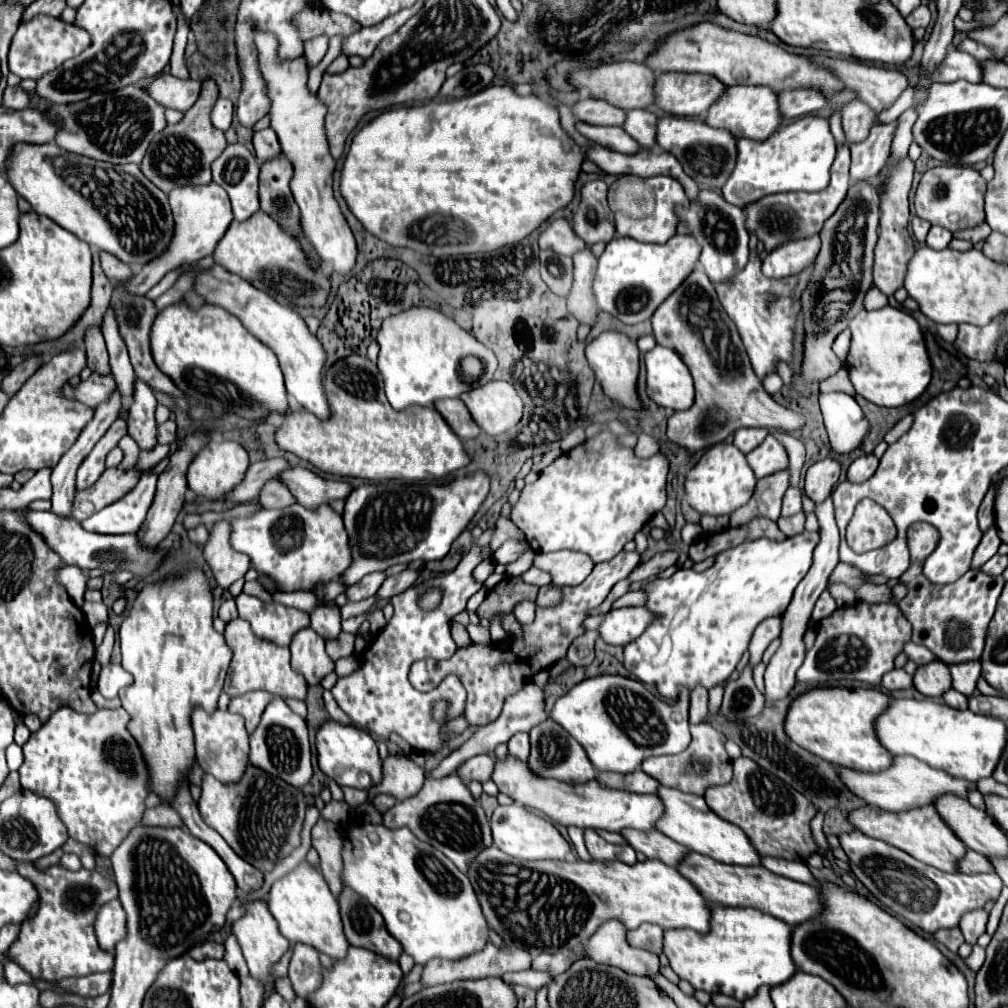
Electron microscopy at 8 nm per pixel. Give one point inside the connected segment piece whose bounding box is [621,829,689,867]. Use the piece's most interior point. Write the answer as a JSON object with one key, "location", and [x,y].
{"location":[654,845]}

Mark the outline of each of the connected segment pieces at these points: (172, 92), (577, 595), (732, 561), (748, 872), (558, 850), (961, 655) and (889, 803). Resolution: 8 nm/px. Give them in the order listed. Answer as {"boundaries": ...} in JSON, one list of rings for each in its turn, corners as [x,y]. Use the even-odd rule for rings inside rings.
{"boundaries":[[[[161,73],[145,89],[153,95],[153,99],[157,99],[157,103],[185,113],[197,101],[201,91],[201,81],[191,81],[191,79],[183,81],[169,73]]],[[[621,551],[611,561],[597,563],[593,573],[583,583],[579,583],[575,587],[569,587],[569,585],[561,587],[563,597],[557,605],[537,607],[535,621],[529,625],[521,625],[523,633],[519,639],[505,639],[503,643],[495,643],[495,645],[493,643],[491,645],[471,643],[467,647],[459,647],[455,651],[455,655],[447,661],[433,661],[433,659],[417,661],[411,667],[409,681],[419,691],[431,691],[445,675],[453,673],[461,679],[461,683],[467,691],[465,713],[463,713],[467,723],[481,727],[481,725],[495,721],[509,695],[521,691],[521,687],[525,687],[525,683],[531,681],[533,675],[537,675],[541,669],[549,669],[555,661],[567,657],[567,649],[573,643],[573,639],[585,633],[583,621],[587,617],[587,611],[597,609],[605,601],[605,597],[609,595],[613,585],[617,581],[627,579],[629,573],[633,571],[633,567],[637,567],[637,565],[639,565],[637,551],[633,551],[633,553]]],[[[803,531],[795,537],[789,537],[781,543],[769,539],[757,539],[751,543],[743,543],[739,547],[727,549],[717,555],[717,561],[707,571],[679,569],[669,579],[655,579],[645,585],[649,593],[647,609],[659,613],[659,617],[651,623],[651,627],[635,641],[625,647],[623,665],[645,685],[655,687],[663,699],[675,699],[679,695],[679,685],[693,689],[695,685],[705,685],[707,689],[729,679],[735,671],[741,655],[747,651],[749,639],[755,627],[771,617],[781,615],[799,581],[805,577],[813,563],[813,549],[817,545],[819,533]]],[[[701,853],[689,855],[677,871],[687,877],[697,891],[701,891],[703,899],[715,905],[725,905],[725,907],[753,907],[759,909],[767,915],[773,915],[775,919],[785,921],[787,925],[799,925],[811,917],[817,917],[821,913],[821,903],[819,903],[819,893],[813,885],[799,883],[781,875],[771,873],[769,869],[757,865],[757,867],[733,867],[733,865],[723,865],[713,859],[707,859]]],[[[515,803],[511,805],[499,805],[491,815],[491,831],[493,831],[493,845],[505,851],[511,857],[517,859],[567,859],[571,853],[571,845],[567,839],[553,827],[551,821],[527,811],[525,807],[519,807]]],[[[915,523],[909,529],[909,551],[913,557],[913,565],[901,577],[901,583],[907,585],[909,593],[903,601],[899,601],[899,609],[913,625],[913,643],[925,645],[943,663],[951,665],[979,659],[985,645],[987,625],[995,613],[995,605],[1003,591],[1005,579],[971,569],[957,583],[949,585],[929,583],[929,579],[925,579],[922,573],[923,561],[935,550],[938,540],[937,529],[933,529],[927,523]]],[[[909,755],[893,757],[893,767],[889,767],[889,771],[879,771],[877,775],[865,775],[865,771],[849,771],[847,767],[843,769],[837,767],[837,775],[841,775],[845,783],[849,783],[849,791],[853,791],[861,801],[885,811],[907,811],[931,805],[943,793],[955,793],[959,797],[967,797],[967,789],[975,787],[975,783],[949,777],[945,771],[933,769]]]]}

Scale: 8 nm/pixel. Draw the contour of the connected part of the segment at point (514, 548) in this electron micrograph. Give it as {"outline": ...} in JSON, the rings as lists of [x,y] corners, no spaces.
{"outline":[[[507,541],[507,543],[503,543],[503,545],[495,551],[493,559],[495,559],[497,563],[507,565],[507,563],[517,561],[517,559],[525,553],[525,549],[527,549],[527,547],[523,547],[523,543],[517,543],[517,541]]]}

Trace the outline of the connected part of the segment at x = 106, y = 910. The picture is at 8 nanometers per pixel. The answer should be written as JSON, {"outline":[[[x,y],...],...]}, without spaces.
{"outline":[[[117,899],[109,901],[99,909],[95,921],[95,933],[97,933],[99,947],[111,955],[115,951],[115,945],[121,939],[125,939],[125,911]]]}

